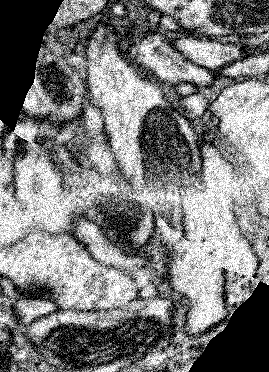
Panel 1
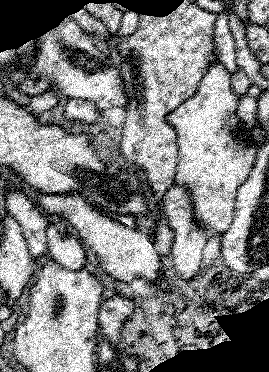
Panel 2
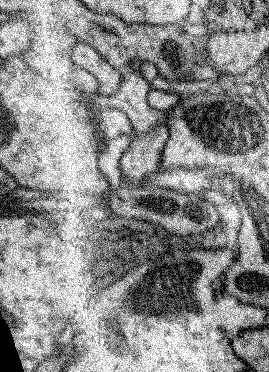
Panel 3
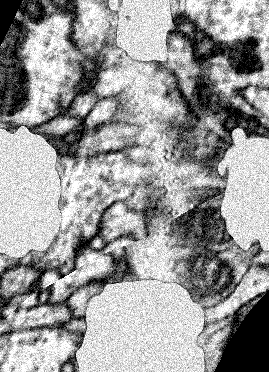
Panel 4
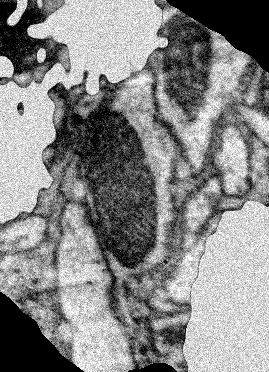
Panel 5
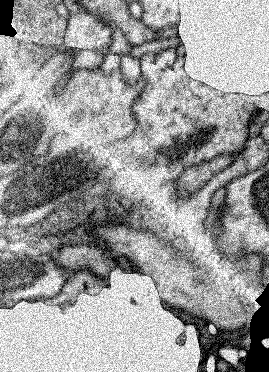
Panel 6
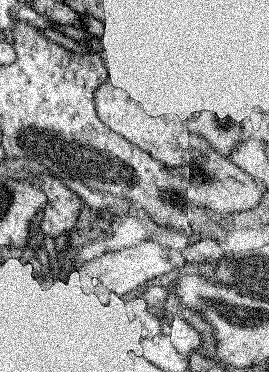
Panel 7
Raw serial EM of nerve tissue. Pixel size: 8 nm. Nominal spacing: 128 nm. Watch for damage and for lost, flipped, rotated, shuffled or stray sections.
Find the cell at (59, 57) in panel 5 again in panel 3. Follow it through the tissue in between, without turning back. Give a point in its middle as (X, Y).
(261, 350)

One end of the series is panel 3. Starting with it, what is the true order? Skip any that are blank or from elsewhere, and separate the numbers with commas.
3, 4, 6, 7, 2, 1, 5

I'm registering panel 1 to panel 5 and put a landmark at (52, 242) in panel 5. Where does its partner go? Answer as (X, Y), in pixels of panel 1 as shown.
(235, 215)

